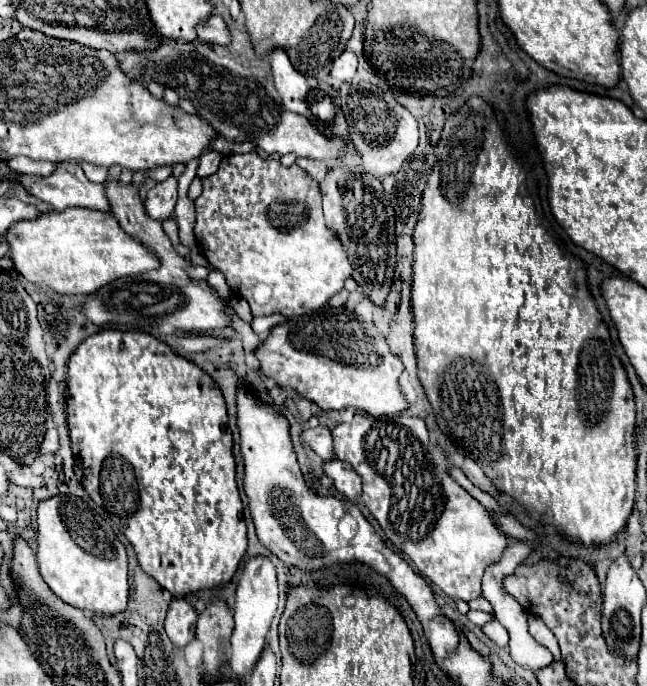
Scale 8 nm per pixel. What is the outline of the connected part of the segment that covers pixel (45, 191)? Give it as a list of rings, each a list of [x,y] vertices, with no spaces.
[[[64,160],[64,162],[56,162],[56,170],[50,174],[50,176],[28,176],[28,174],[22,174],[22,186],[34,194],[36,198],[48,202],[54,206],[54,210],[66,210],[66,208],[72,208],[72,206],[78,206],[78,208],[92,208],[92,210],[102,210],[102,212],[110,212],[110,204],[106,200],[106,194],[104,194],[104,186],[102,184],[94,184],[90,182],[82,168],[78,166],[78,162],[70,162],[70,160]]]

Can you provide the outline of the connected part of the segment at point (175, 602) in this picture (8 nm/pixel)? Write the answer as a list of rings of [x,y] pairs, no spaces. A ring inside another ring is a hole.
[[[172,598],[166,614],[166,632],[174,646],[184,648],[194,638],[198,612],[186,598]]]

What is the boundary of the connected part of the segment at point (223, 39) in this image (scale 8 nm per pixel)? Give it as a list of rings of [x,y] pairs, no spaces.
[[[212,14],[208,18],[208,22],[198,26],[198,40],[202,40],[202,42],[208,40],[210,44],[216,44],[216,46],[228,46],[232,40],[232,34],[230,34],[226,22],[222,20],[222,16]]]

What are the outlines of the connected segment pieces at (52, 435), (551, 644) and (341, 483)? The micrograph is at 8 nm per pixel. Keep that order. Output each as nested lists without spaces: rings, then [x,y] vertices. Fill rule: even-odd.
[[[50,428],[42,442],[42,452],[56,452],[58,450],[58,432],[56,428]]]
[[[528,616],[528,626],[530,626],[530,634],[532,634],[540,644],[544,644],[544,646],[554,654],[556,660],[560,660],[562,654],[560,654],[558,642],[556,642],[556,638],[552,636],[550,628],[546,628],[546,624],[544,624],[542,620],[538,620],[536,616]]]
[[[330,460],[330,462],[324,462],[324,472],[334,480],[336,490],[344,498],[348,498],[350,502],[358,500],[358,496],[362,494],[362,478],[354,472],[354,468],[346,466],[346,462]]]

